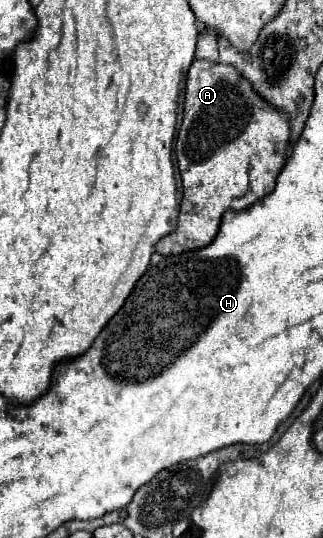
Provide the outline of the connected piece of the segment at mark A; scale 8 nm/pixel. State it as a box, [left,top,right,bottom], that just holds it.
[156,60,288,256]

